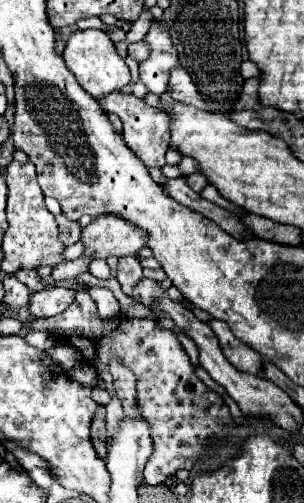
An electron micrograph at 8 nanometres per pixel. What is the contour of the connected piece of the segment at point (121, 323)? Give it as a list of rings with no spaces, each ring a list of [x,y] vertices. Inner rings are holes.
[[[78,290],[76,300],[68,310],[58,316],[32,320],[28,326],[32,330],[60,334],[64,342],[76,346],[84,360],[96,366],[96,370],[108,366],[110,360],[120,358],[134,372],[142,416],[148,418],[154,438],[152,460],[148,460],[144,468],[146,484],[162,484],[180,468],[190,470],[204,446],[214,440],[214,436],[226,436],[222,428],[232,424],[228,406],[194,374],[194,366],[176,334],[156,328],[154,320],[124,316],[102,320],[96,314],[96,302],[90,298],[90,294],[86,290]]]

